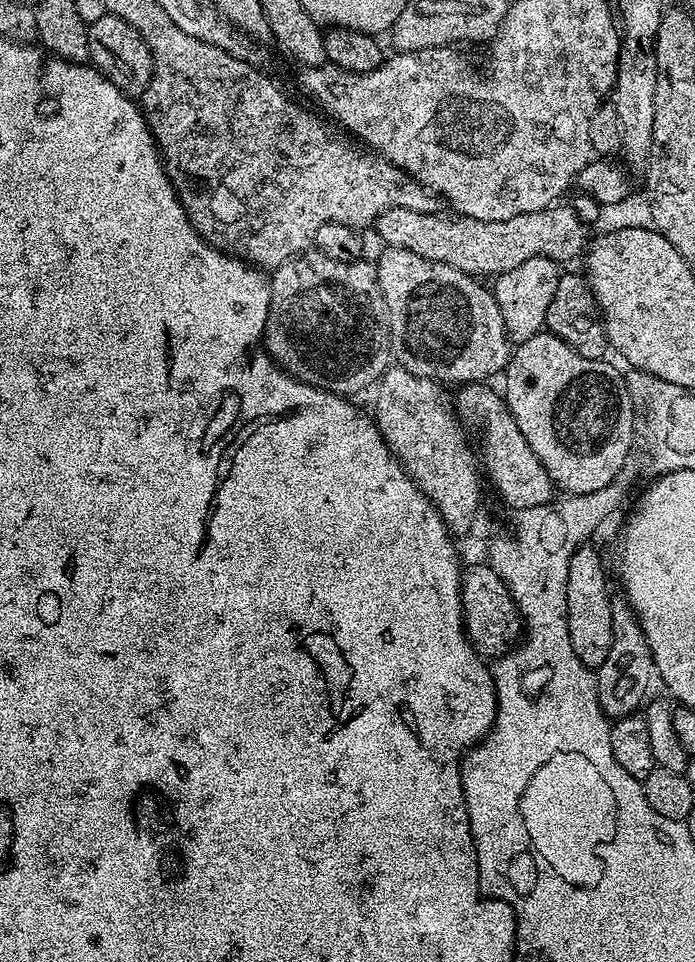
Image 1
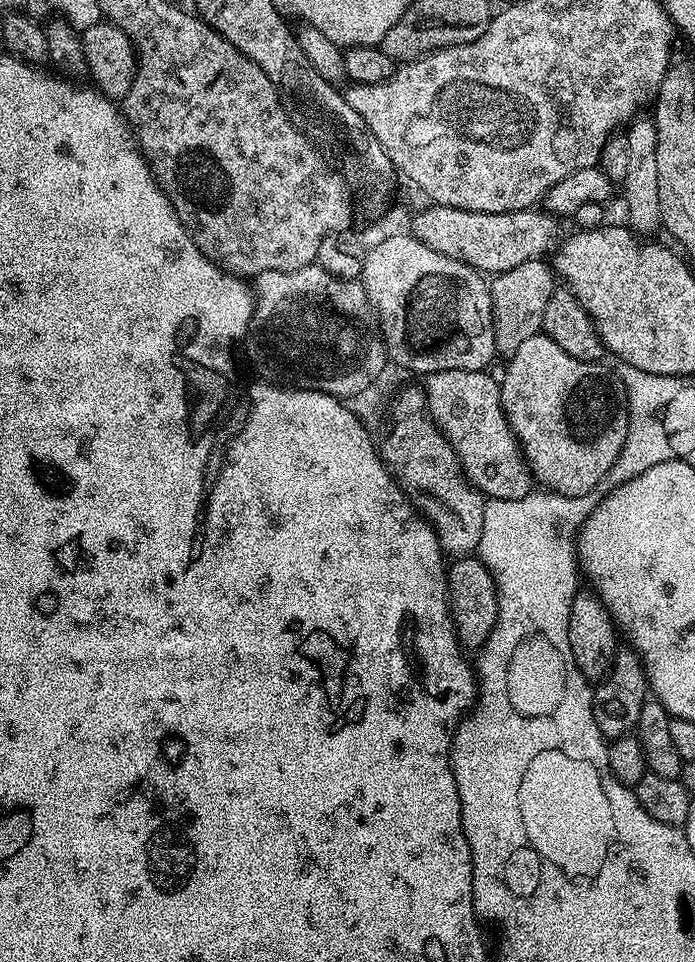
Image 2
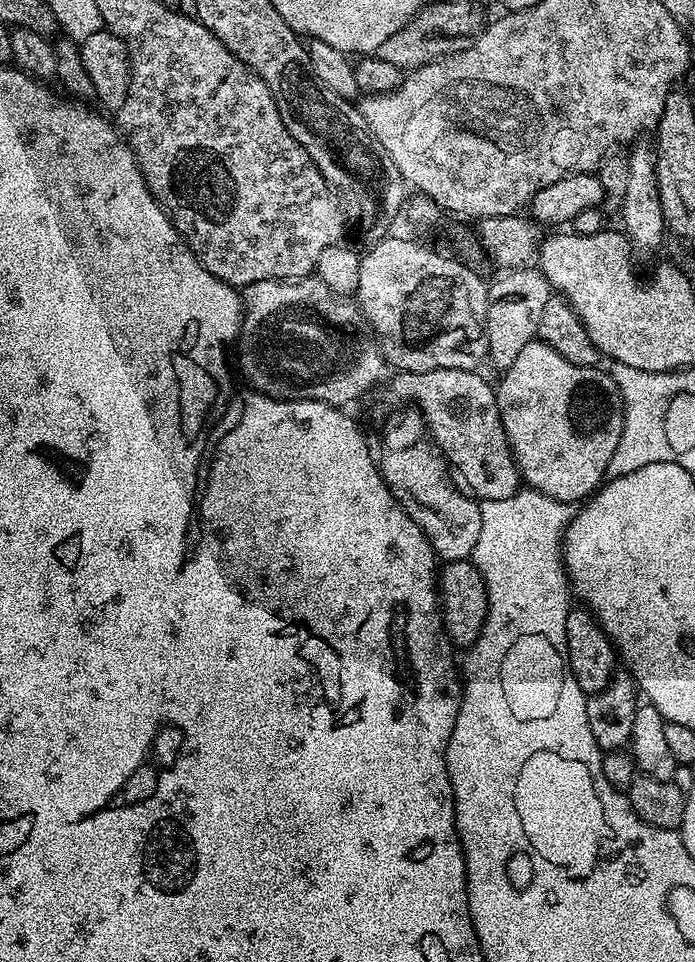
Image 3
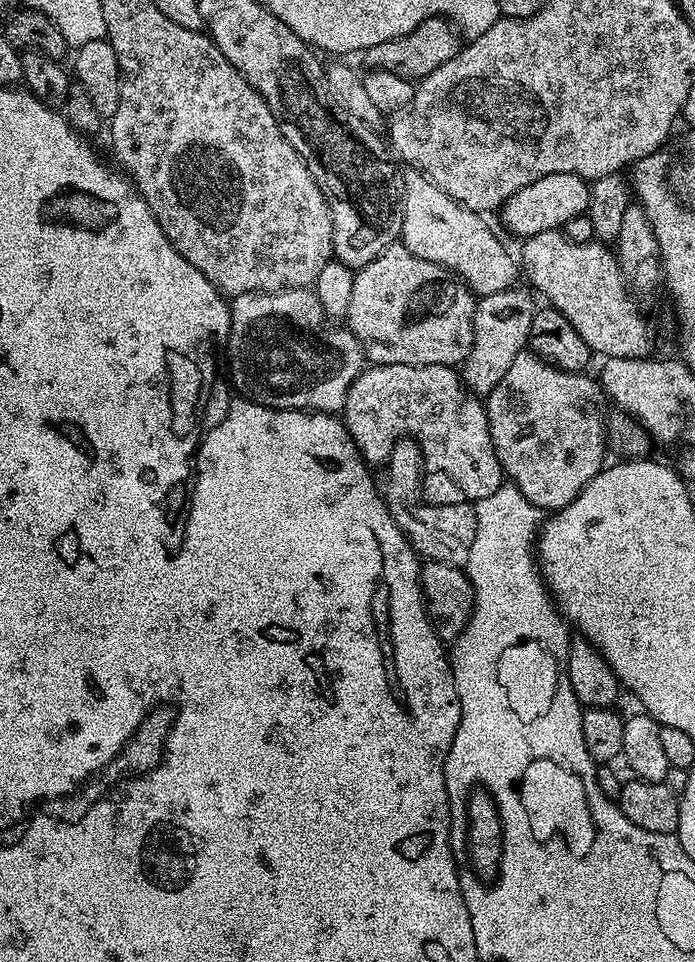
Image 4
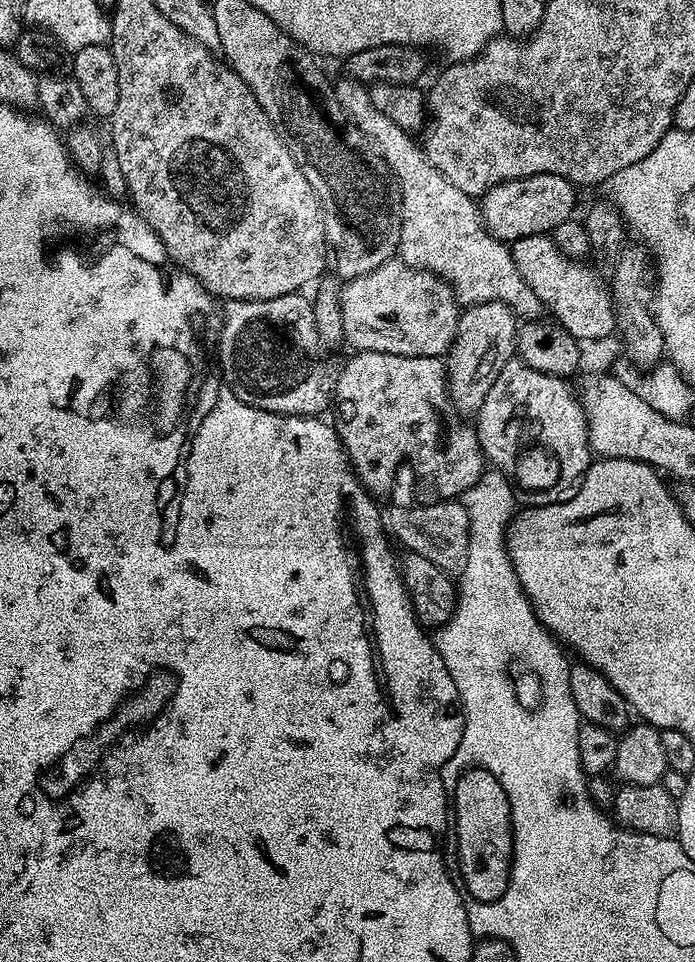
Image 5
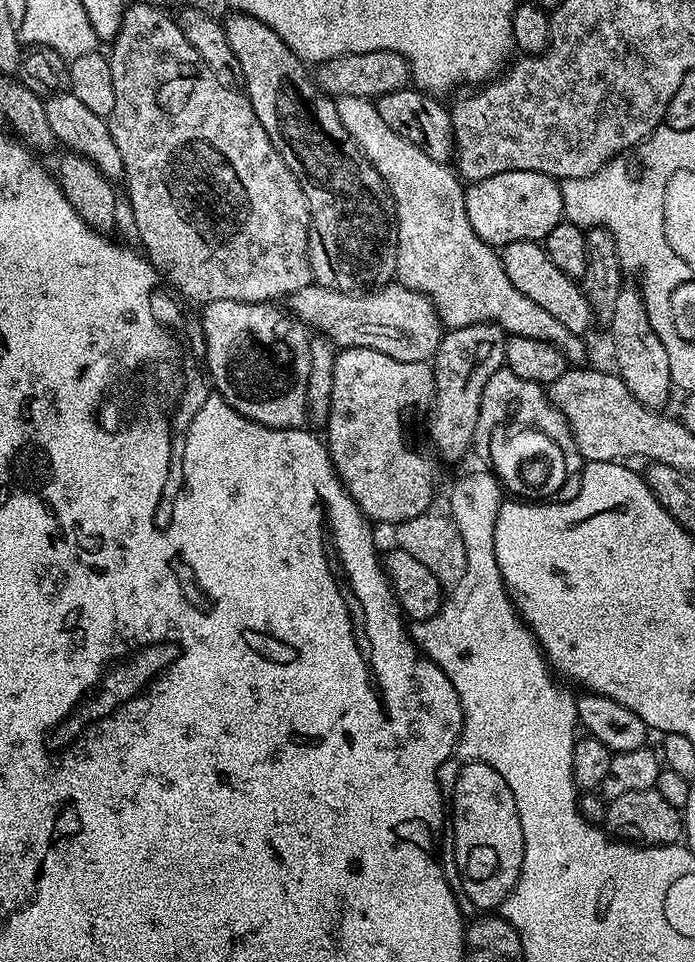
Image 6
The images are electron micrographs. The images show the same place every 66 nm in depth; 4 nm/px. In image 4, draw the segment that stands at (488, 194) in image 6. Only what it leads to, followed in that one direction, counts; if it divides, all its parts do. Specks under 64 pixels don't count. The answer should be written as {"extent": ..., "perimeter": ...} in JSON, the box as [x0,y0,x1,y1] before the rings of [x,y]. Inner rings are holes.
{"extent":[498,174,590,238],"perimeter":[[[546,174],[546,178],[538,178],[538,182],[530,182],[530,186],[522,186],[518,194],[514,194],[504,207],[499,209],[498,216],[504,219],[504,224],[519,238],[527,238],[534,234],[542,234],[546,230],[560,230],[570,218],[585,215],[588,211],[590,195],[589,181],[582,179],[578,174]]]}

